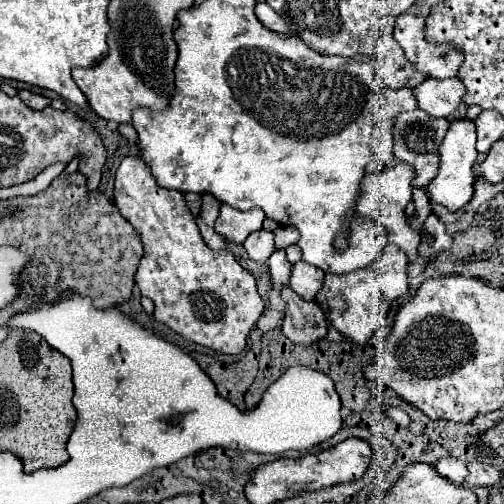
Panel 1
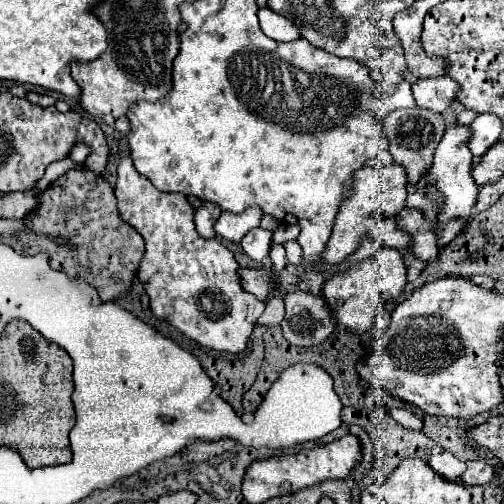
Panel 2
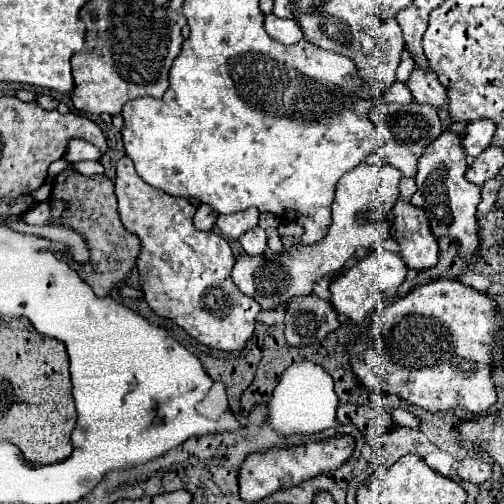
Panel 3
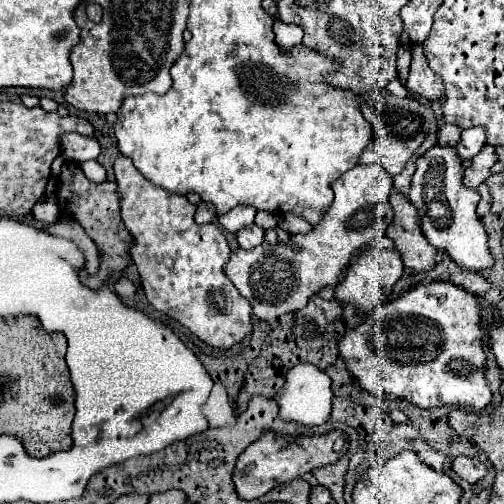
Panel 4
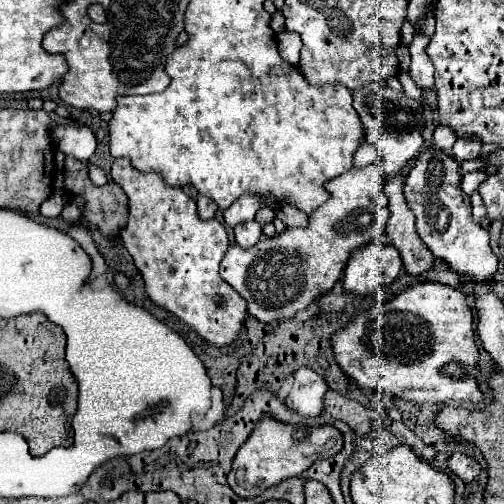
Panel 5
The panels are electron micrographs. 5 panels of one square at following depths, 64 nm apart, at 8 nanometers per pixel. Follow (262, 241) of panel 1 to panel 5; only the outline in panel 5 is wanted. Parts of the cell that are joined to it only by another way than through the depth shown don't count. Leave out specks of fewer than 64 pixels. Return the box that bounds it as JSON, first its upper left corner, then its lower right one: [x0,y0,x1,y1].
[234,220,262,248]

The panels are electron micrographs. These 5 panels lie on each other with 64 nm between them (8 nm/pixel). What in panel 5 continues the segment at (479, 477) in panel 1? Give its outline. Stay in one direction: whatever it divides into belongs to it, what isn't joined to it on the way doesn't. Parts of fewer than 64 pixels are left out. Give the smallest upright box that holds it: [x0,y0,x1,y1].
[448,452,480,482]

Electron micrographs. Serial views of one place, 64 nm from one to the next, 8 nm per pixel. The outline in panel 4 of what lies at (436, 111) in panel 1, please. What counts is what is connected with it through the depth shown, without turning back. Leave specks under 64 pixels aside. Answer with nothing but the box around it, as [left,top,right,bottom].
[406,44,444,102]

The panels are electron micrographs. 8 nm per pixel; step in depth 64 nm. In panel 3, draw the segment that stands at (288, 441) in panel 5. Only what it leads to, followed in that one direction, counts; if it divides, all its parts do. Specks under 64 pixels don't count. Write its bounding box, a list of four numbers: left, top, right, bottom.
[238,434,354,502]

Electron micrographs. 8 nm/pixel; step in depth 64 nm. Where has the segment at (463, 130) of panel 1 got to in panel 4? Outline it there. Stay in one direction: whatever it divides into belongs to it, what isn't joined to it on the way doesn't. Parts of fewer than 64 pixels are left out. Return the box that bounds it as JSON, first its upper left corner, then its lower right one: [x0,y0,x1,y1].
[408,146,494,272]

